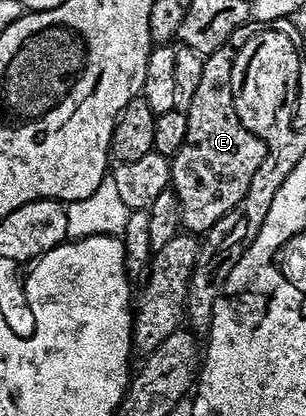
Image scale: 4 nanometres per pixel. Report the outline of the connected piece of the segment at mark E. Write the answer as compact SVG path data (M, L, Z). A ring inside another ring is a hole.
M255 22L242 24L217 50L205 57L201 70L201 83L193 94L186 112L189 130L181 150L177 150L171 161L171 182L176 198L179 199L179 222L188 233L206 234L249 190L253 173L265 158L267 145L255 137L238 121L230 88L230 72L233 70L236 49L243 47L246 40L260 32Z

